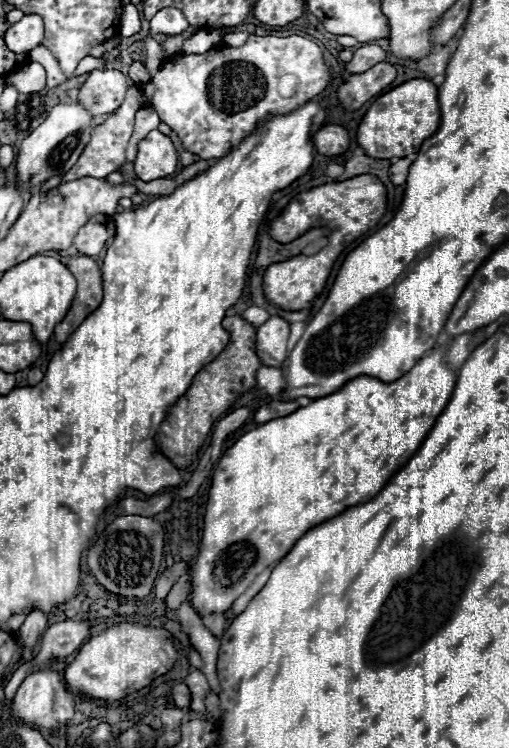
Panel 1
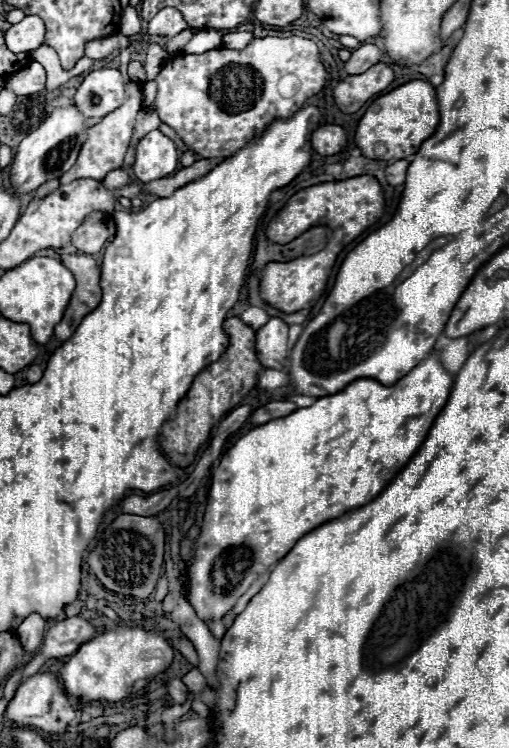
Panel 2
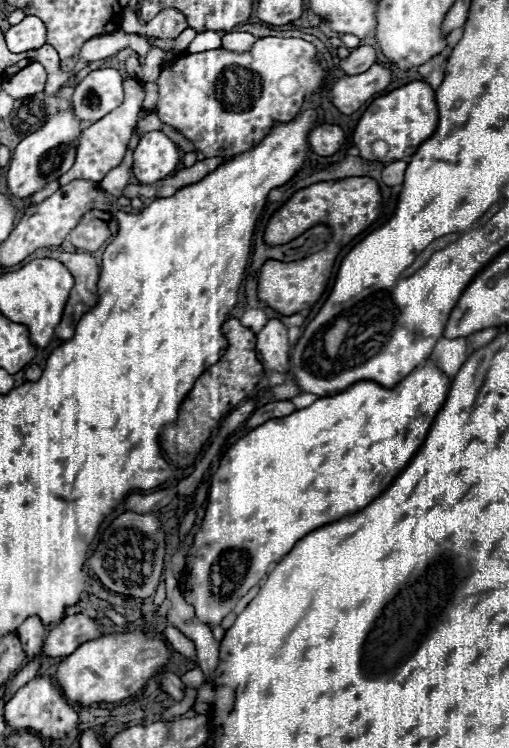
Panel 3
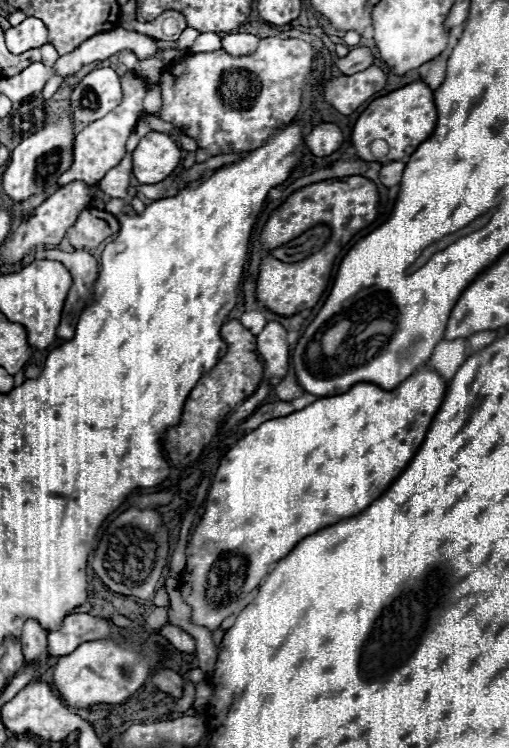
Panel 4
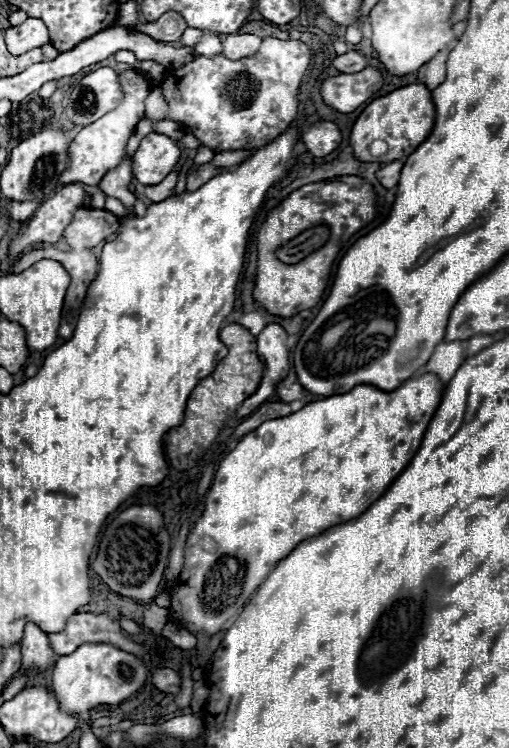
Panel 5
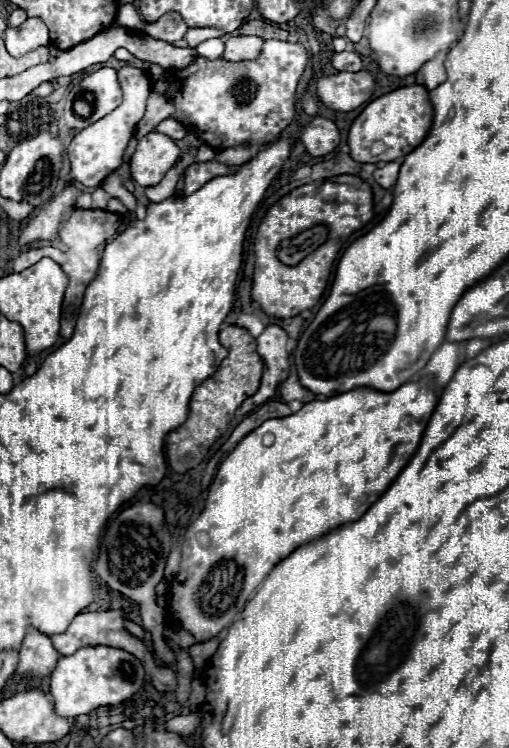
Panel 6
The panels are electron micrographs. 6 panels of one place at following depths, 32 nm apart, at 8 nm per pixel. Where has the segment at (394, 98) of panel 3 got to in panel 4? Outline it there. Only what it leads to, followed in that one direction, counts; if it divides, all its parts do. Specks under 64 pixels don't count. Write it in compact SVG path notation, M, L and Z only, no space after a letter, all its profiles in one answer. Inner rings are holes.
M412 82L404 88L398 88L370 102L370 106L360 114L352 130L352 144L358 150L358 156L362 160L374 160L374 156L370 154L370 144L374 140L386 140L390 152L382 158L382 162L402 160L414 154L416 148L434 132L436 120L438 120L438 112L434 104L434 92L424 82Z

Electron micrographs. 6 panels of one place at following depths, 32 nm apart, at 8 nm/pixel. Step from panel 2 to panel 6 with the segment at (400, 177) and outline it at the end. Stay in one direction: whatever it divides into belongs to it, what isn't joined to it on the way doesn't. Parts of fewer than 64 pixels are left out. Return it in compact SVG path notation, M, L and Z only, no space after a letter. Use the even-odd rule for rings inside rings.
M394 160L394 162L384 164L382 168L378 168L378 170L374 172L376 182L378 182L382 188L392 188L392 186L396 184L396 178L398 178L398 172L400 172L400 166L402 166L402 160Z

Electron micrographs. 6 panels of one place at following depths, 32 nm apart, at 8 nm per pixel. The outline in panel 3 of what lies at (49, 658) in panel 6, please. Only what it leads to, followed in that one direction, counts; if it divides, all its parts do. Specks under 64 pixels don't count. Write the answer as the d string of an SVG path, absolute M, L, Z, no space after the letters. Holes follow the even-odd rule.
M30 616L18 628L18 638L20 638L28 658L40 656L42 646L44 646L44 638L46 638L46 626L42 624L42 620L38 616Z

